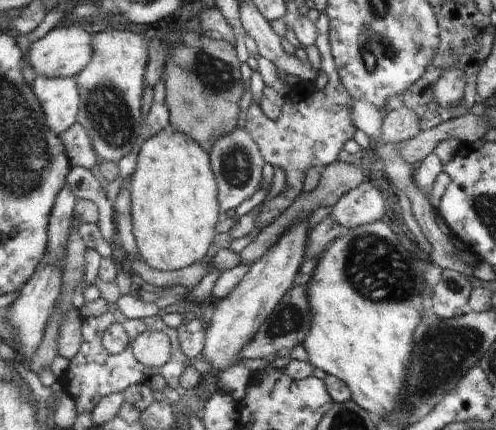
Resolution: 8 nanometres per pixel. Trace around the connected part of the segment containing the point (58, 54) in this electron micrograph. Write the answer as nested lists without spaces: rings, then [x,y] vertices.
[[[79,24],[63,28],[53,27],[42,38],[30,42],[29,53],[24,63],[44,77],[75,78],[92,57],[91,35]]]

